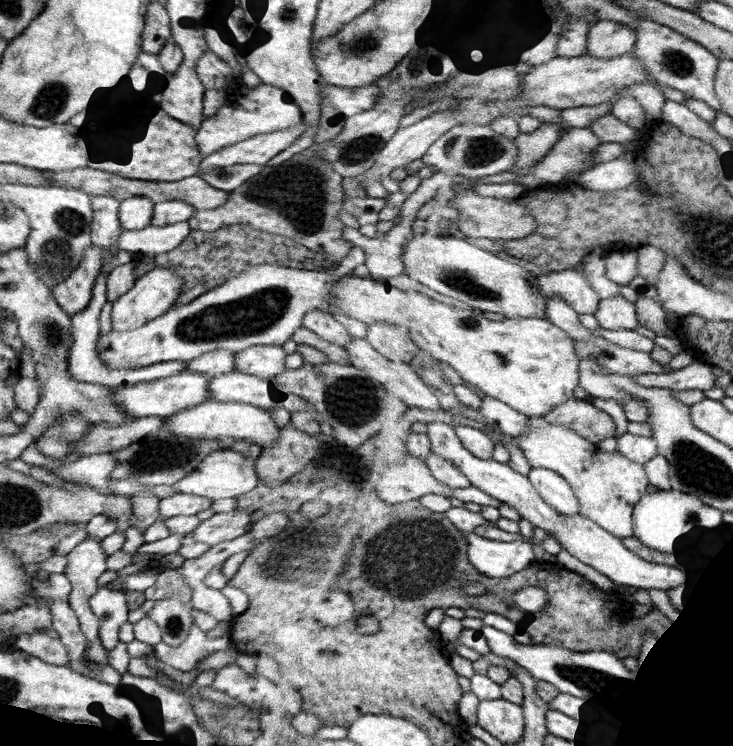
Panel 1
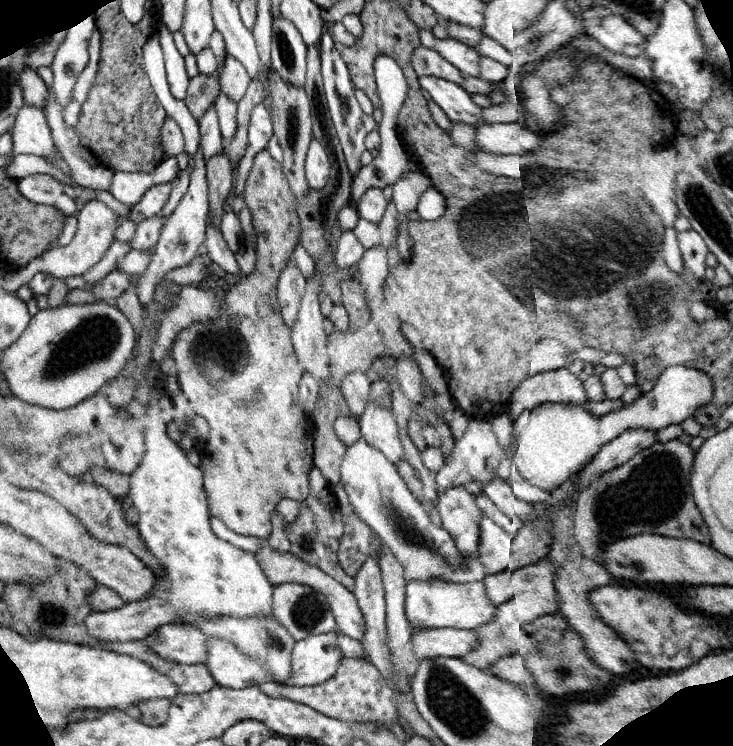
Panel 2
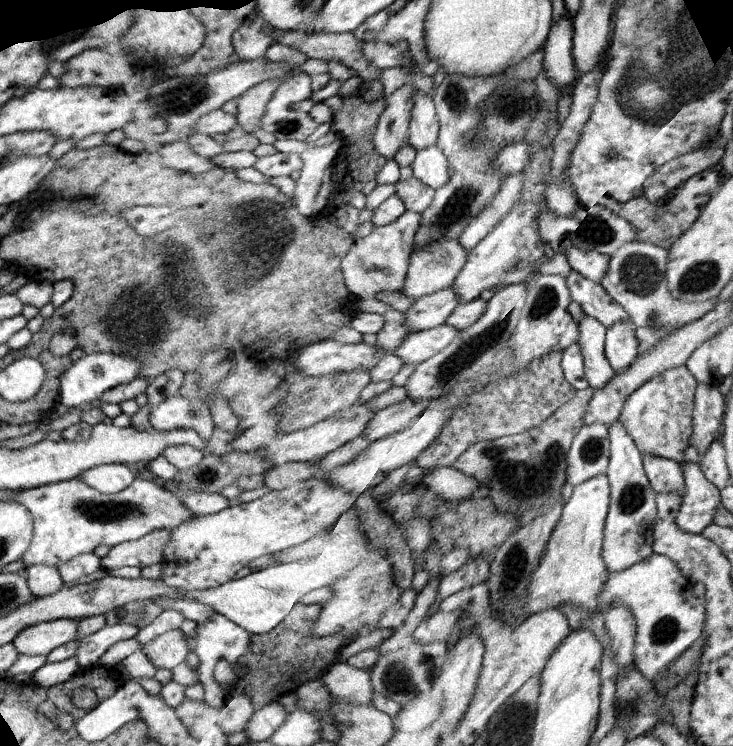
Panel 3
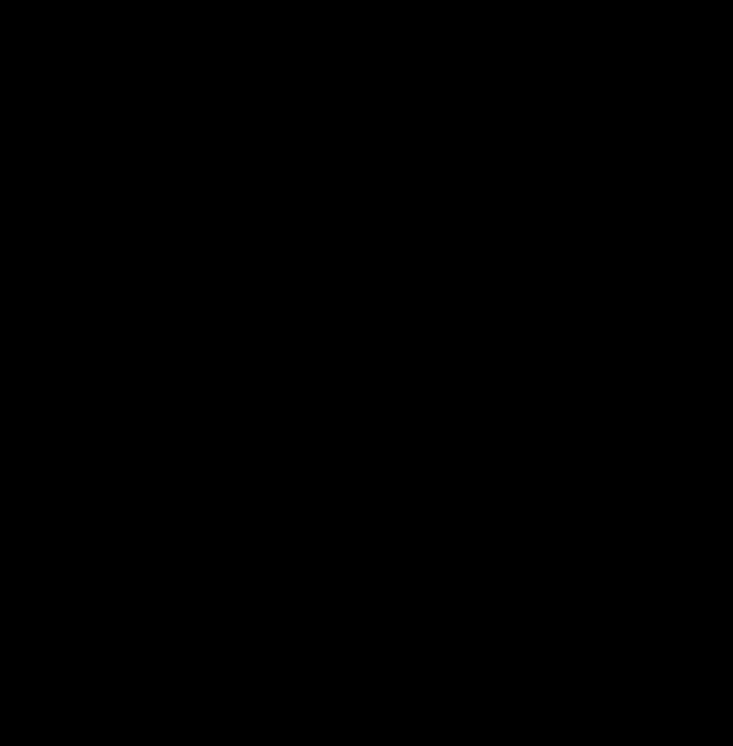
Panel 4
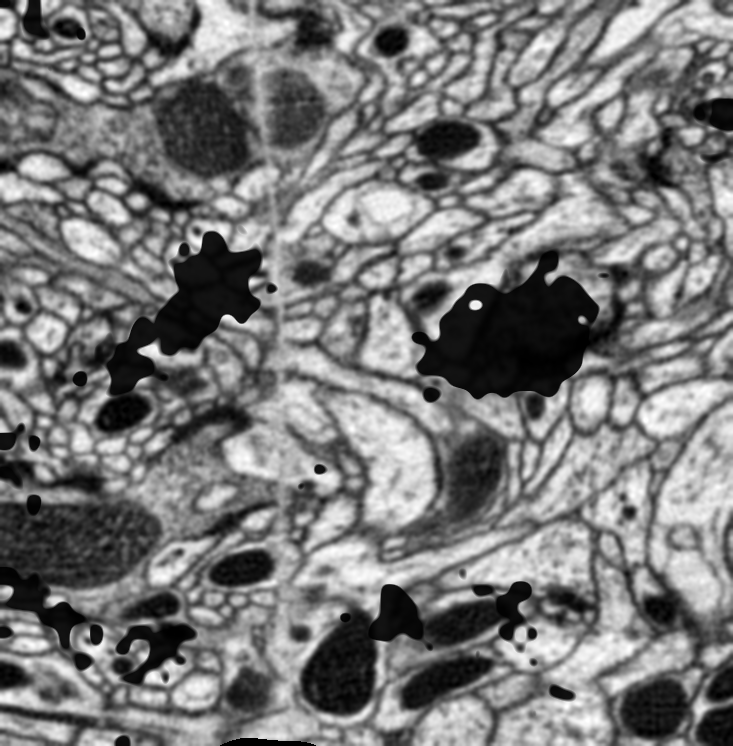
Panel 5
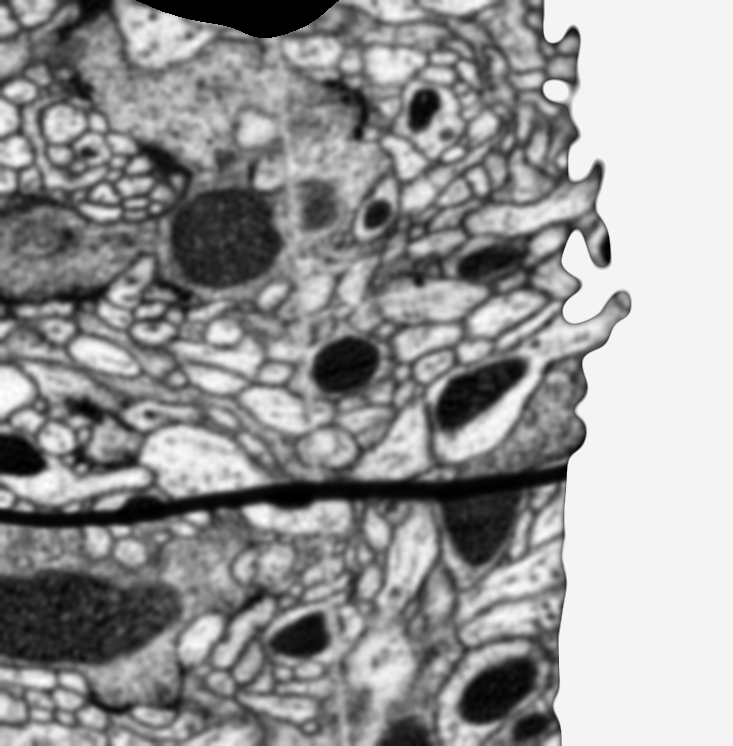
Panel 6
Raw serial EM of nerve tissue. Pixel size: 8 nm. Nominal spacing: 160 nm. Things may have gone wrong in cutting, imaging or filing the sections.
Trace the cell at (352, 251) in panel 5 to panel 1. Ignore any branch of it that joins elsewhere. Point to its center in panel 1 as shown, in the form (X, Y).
(262, 392)

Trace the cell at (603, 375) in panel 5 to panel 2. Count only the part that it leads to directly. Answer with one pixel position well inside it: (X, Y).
(427, 644)

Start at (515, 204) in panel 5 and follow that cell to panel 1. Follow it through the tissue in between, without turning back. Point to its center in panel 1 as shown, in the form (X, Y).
(7, 281)

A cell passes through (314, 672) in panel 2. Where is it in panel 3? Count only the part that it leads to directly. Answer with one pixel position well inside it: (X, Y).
(666, 474)

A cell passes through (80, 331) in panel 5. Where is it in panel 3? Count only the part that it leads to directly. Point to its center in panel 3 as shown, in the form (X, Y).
(147, 552)

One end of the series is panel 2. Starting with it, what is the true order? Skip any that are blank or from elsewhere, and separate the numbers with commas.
2, 3, 1, 6, 5

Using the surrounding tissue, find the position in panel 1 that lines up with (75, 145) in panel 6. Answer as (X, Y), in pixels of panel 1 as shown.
(498, 696)

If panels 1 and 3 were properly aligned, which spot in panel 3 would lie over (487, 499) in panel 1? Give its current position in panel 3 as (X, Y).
(134, 419)

